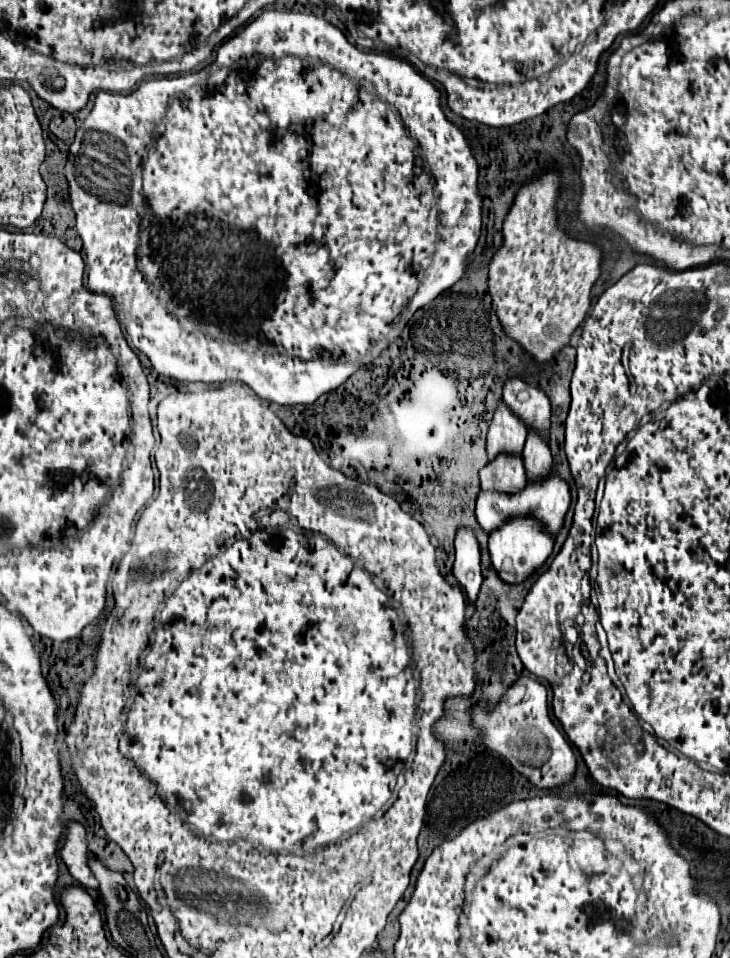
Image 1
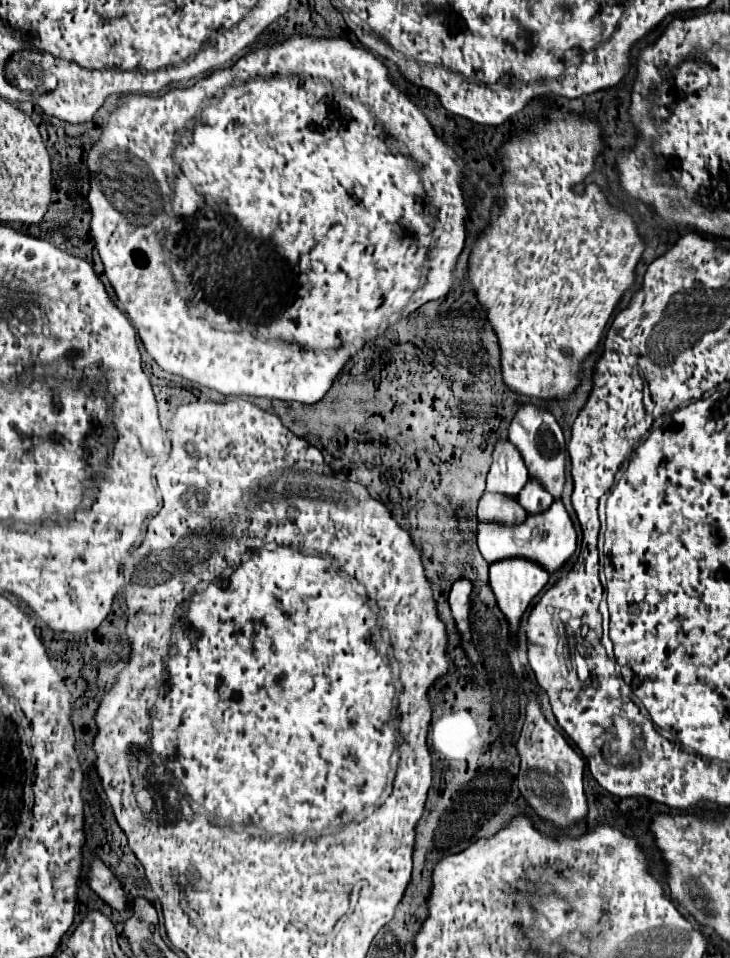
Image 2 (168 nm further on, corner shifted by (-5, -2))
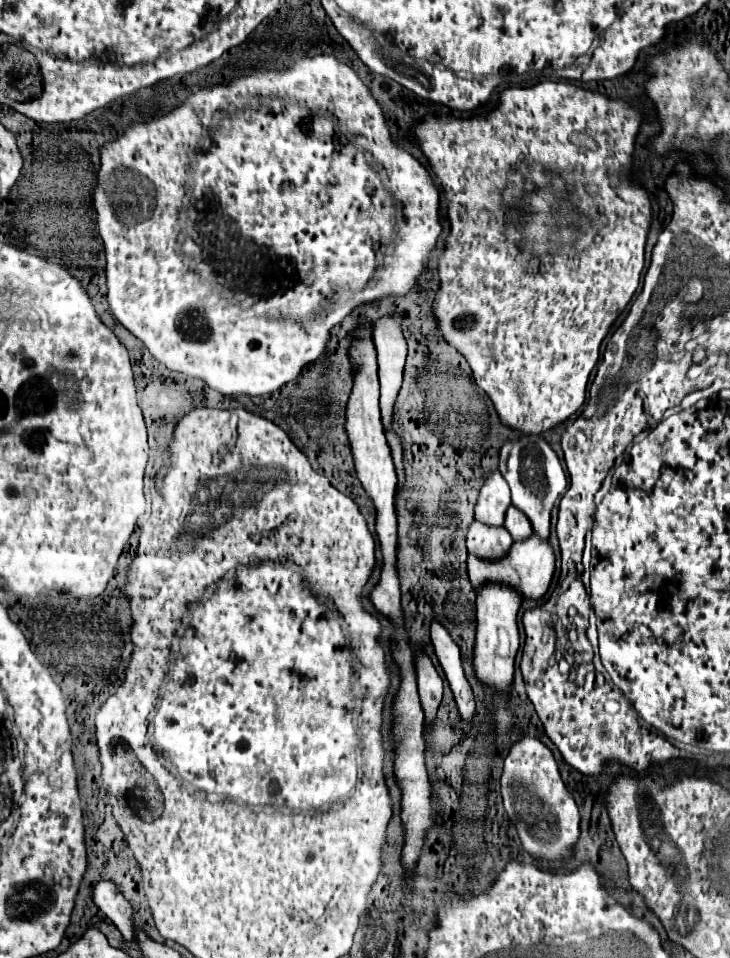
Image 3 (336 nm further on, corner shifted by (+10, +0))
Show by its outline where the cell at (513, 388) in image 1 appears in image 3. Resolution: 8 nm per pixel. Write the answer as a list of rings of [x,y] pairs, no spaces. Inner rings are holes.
[[[520,435],[516,441],[508,441],[504,451],[500,451],[500,473],[510,485],[512,505],[528,517],[534,533],[540,539],[548,539],[552,507],[568,489],[566,473],[552,447],[540,435]]]

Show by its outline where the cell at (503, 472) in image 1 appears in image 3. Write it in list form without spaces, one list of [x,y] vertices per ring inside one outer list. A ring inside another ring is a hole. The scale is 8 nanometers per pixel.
[[[474,521],[468,531],[468,553],[478,559],[498,561],[508,555],[512,543],[506,527],[484,527],[484,523]]]

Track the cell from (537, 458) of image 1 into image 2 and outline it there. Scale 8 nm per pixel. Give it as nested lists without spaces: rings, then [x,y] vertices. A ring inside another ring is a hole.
[[[529,477],[527,485],[519,493],[519,503],[527,509],[527,513],[541,513],[547,505],[551,505],[551,501],[551,493],[533,477]]]

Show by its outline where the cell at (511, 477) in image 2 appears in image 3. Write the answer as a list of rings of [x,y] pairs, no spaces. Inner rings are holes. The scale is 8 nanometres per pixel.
[[[494,471],[486,477],[486,483],[480,491],[476,503],[476,521],[490,527],[502,527],[508,507],[510,507],[508,483],[504,483],[500,471]]]

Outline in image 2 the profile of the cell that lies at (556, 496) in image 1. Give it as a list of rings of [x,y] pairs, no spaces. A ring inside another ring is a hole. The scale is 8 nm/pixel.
[[[555,499],[551,507],[543,513],[527,515],[519,525],[499,525],[499,523],[479,523],[477,527],[479,551],[487,563],[499,561],[499,557],[535,557],[549,573],[557,571],[577,549],[577,533],[573,521],[561,499]]]

